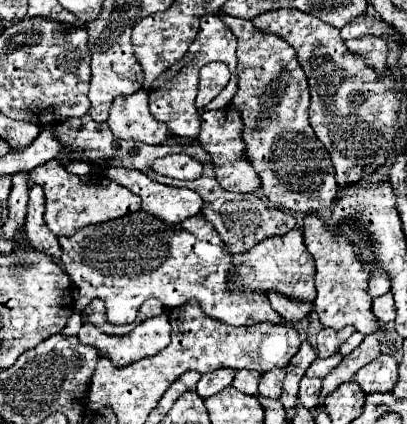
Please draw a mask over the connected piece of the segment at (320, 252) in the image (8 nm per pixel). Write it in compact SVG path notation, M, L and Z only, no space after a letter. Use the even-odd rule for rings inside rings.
M306 215L306 219L304 219L304 243L306 243L308 251L312 253L312 257L316 261L316 291L318 291L318 295L316 295L316 301L314 301L314 309L320 317L320 323L324 327L332 327L332 329L342 329L346 325L352 325L352 327L356 327L356 331L360 331L364 335L374 333L378 329L378 321L372 315L372 299L366 293L368 279L370 279L370 269L356 257L356 251L346 241L346 237L332 235L324 227L322 219L318 219L316 215Z

